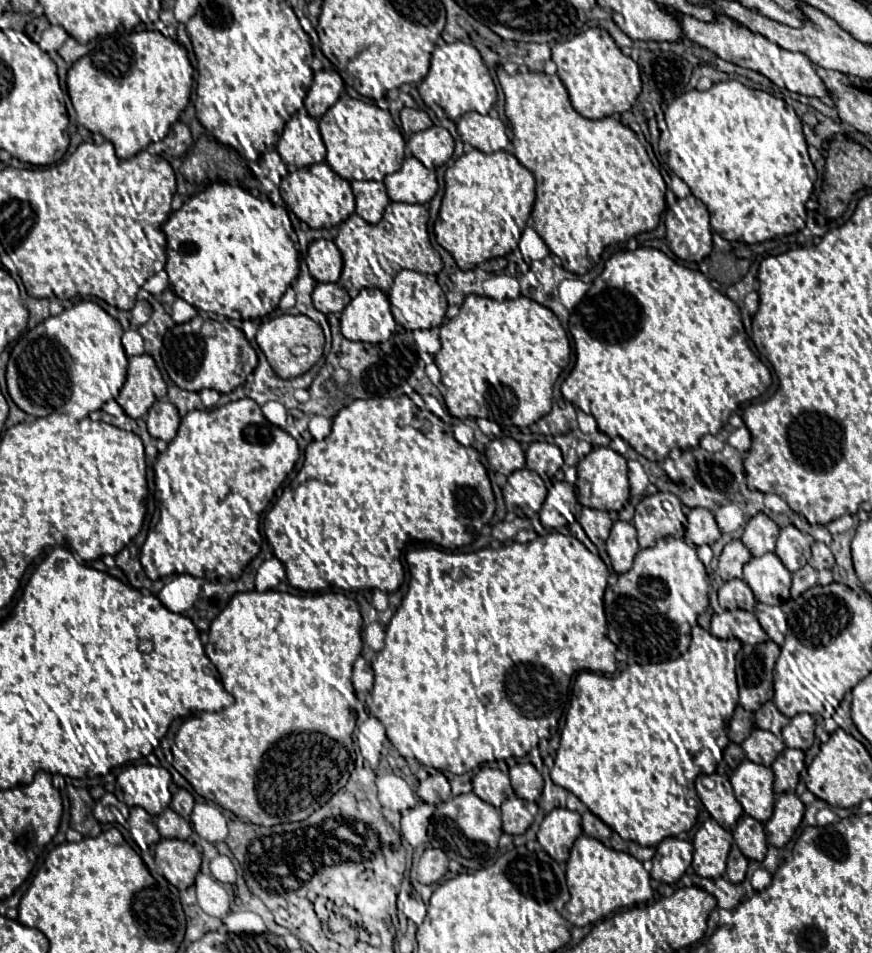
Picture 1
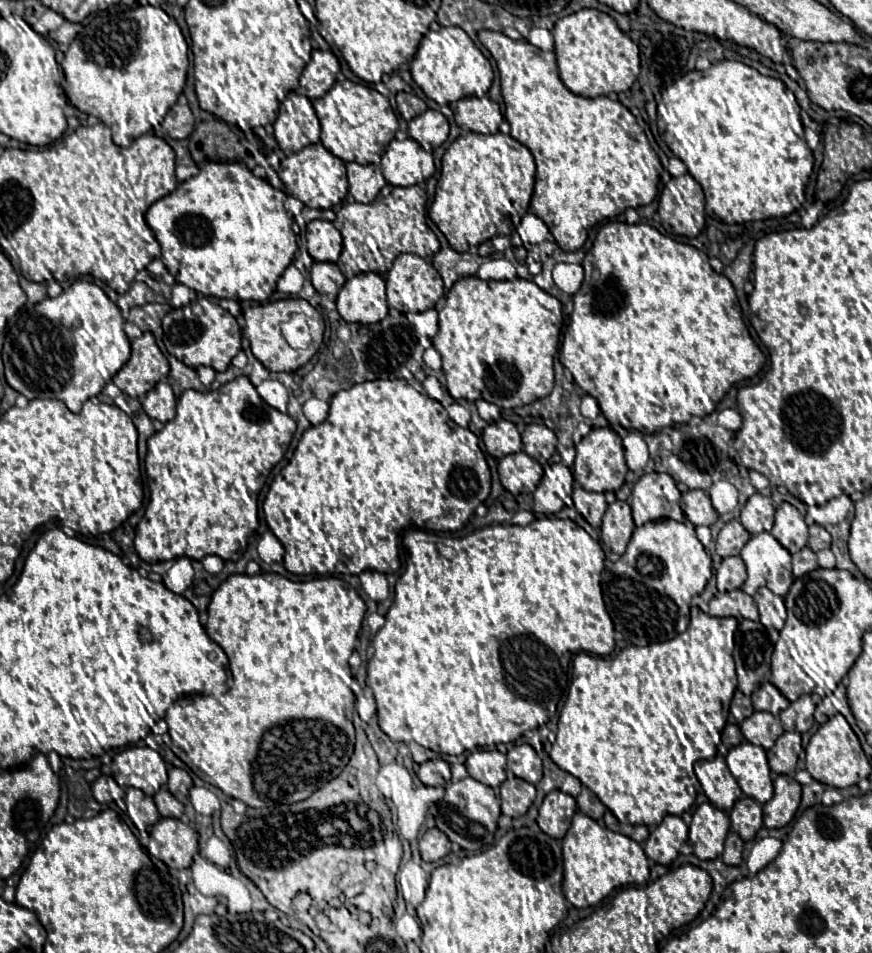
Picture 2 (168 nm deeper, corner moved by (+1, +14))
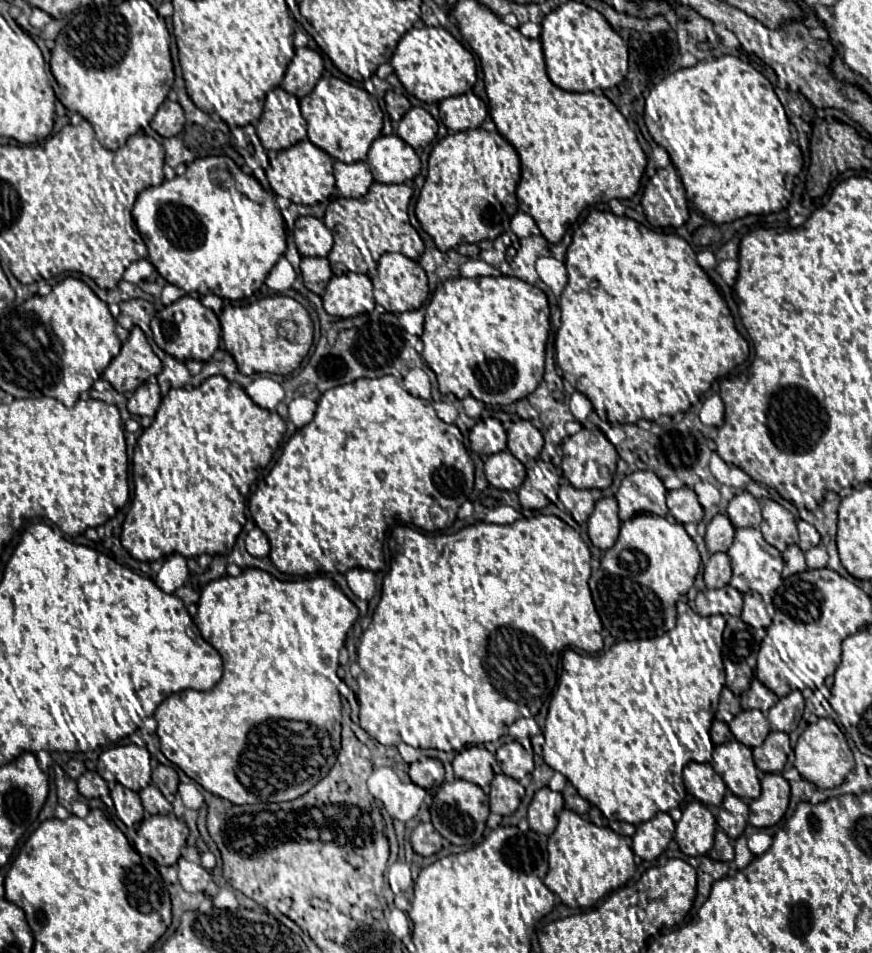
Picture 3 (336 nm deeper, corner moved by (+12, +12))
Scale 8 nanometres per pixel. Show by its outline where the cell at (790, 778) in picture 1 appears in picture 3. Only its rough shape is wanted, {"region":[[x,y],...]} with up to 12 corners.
{"region":[[770,732],[753,748],[761,772],[781,772],[792,750],[787,733]]}

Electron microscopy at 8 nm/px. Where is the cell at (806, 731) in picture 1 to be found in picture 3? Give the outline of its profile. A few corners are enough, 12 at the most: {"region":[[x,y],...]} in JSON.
{"region":[[799,690],[767,714],[771,730],[793,732],[803,716]]}

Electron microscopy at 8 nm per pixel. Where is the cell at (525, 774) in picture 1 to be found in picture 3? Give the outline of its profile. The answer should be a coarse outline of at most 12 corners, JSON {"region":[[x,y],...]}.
{"region":[[519,742],[503,744],[495,756],[515,780],[533,772],[533,756]]}

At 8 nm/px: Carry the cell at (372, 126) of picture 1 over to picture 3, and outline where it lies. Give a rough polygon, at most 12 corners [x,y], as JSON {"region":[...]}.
{"region":[[323,76],[299,102],[309,140],[367,160],[383,112],[365,88]]}

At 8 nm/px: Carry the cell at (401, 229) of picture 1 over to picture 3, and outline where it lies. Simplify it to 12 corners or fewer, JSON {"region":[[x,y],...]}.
{"region":[[373,182],[325,212],[333,272],[377,274],[385,252],[417,260],[411,186]]}

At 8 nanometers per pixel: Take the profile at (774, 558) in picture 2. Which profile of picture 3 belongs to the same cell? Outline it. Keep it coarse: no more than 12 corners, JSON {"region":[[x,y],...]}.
{"region":[[757,528],[735,532],[731,586],[765,602],[781,586],[783,558]]}

